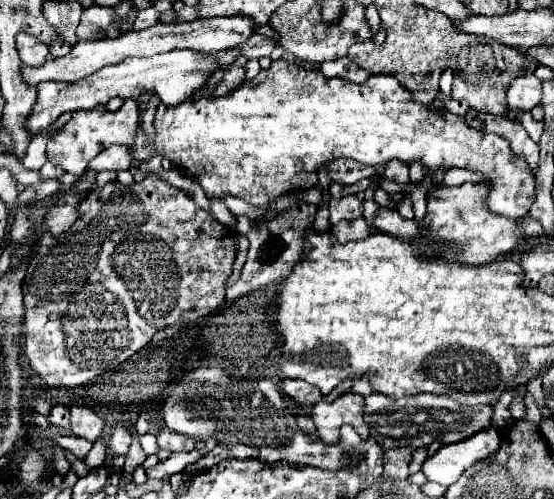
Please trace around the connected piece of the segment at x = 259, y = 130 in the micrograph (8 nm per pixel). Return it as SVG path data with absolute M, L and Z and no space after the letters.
M278 60L278 62L272 62L272 66L268 70L262 70L256 78L252 80L246 80L238 90L230 92L228 96L222 96L222 98L206 98L202 96L198 102L182 102L178 106L164 106L160 104L158 106L158 112L156 112L156 120L154 120L154 128L156 128L156 136L154 138L148 138L142 130L138 130L138 136L136 136L136 144L132 146L132 154L136 160L146 160L146 158L152 158L152 156L166 156L174 166L180 164L180 170L184 170L186 174L190 174L192 178L196 178L200 182L200 186L204 188L206 196L216 196L216 198L224 198L224 194L232 194L232 196L238 196L254 206L264 206L268 204L270 200L278 198L282 192L288 192L292 186L306 186L306 188L312 188L312 186L318 186L318 170L322 166L326 166L328 162L332 160L338 160L338 158L350 158L350 160L356 160L356 162L362 162L364 166L380 166L380 164L386 164L390 160L402 160L404 164L412 164L412 162L420 162L422 168L424 168L424 174L434 174L436 170L450 170L450 168L464 168L464 170L472 170L472 172L480 172L482 176L486 176L486 184L490 186L490 192L486 196L486 204L488 204L488 210L492 210L494 214L500 214L500 216L506 216L506 218L512 218L512 220L518 220L518 218L524 218L530 210L530 206L534 204L534 198L536 198L536 192L534 192L534 172L528 168L528 164L524 162L522 156L516 156L510 148L510 142L498 134L488 134L488 132L482 132L482 130L476 130L472 128L464 116L456 116L456 114L450 114L450 112L436 112L436 110L430 110L428 106L424 104L418 104L412 100L412 94L408 94L408 90L404 90L404 86L400 86L400 82L396 82L396 78L392 78L390 74L386 76L370 76L364 84L354 84L354 82L348 82L348 80L342 80L342 78L326 78L320 70L306 70L302 66L290 66L288 62L284 60Z

